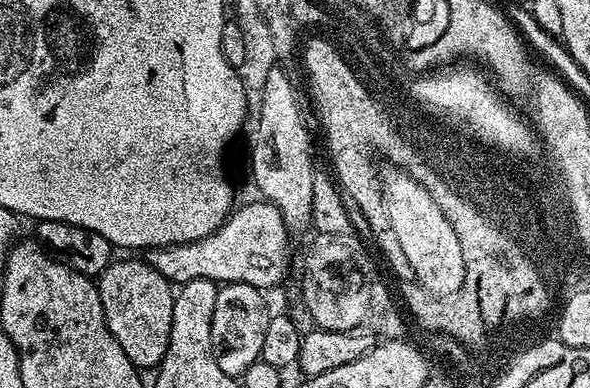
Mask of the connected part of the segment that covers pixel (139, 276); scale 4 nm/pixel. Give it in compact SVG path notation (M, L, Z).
M145 259L138 261L111 260L106 268L96 279L98 294L100 295L100 307L104 307L104 319L108 331L120 343L124 355L128 355L130 362L140 371L153 370L162 364L164 355L168 351L168 343L172 335L172 307L174 306L175 286L160 271L152 268Z

